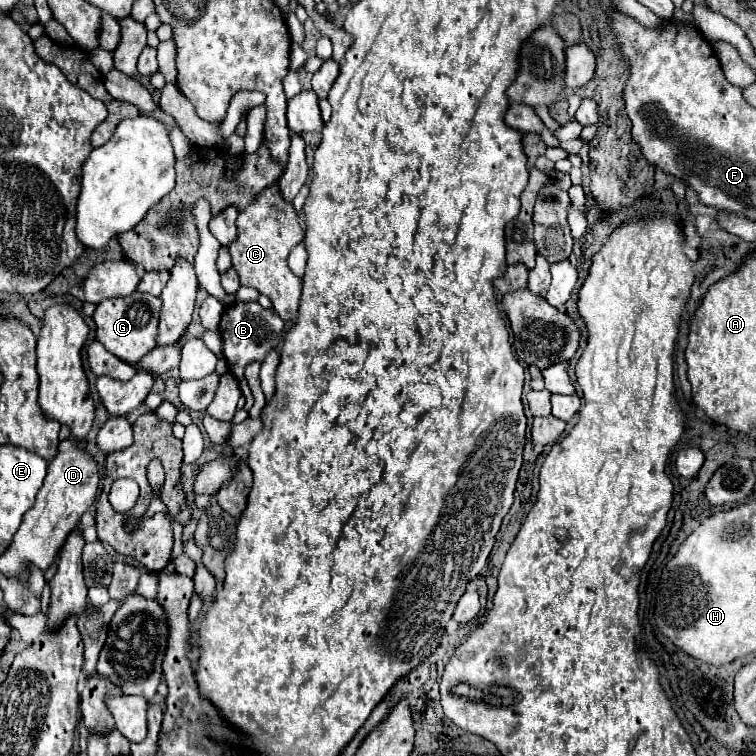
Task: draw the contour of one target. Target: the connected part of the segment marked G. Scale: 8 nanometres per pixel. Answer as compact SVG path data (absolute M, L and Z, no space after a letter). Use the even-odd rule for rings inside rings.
M131 293L127 297L115 297L115 299L105 299L103 303L97 305L93 313L93 321L97 325L95 337L103 347L123 359L125 363L135 365L143 355L147 355L155 347L155 335L157 335L157 325L159 325L159 309L161 309L161 299L147 295L147 293Z

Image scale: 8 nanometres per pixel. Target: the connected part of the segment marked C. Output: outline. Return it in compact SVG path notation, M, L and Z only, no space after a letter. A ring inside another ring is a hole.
M271 185L261 191L259 197L245 211L239 213L237 227L239 237L231 243L229 251L233 259L233 269L237 271L241 285L253 287L261 295L267 295L271 299L273 311L283 321L295 321L301 297L301 279L289 269L287 257L289 251L303 239L303 229L297 223L297 213L293 211L293 205L283 201L277 185Z

